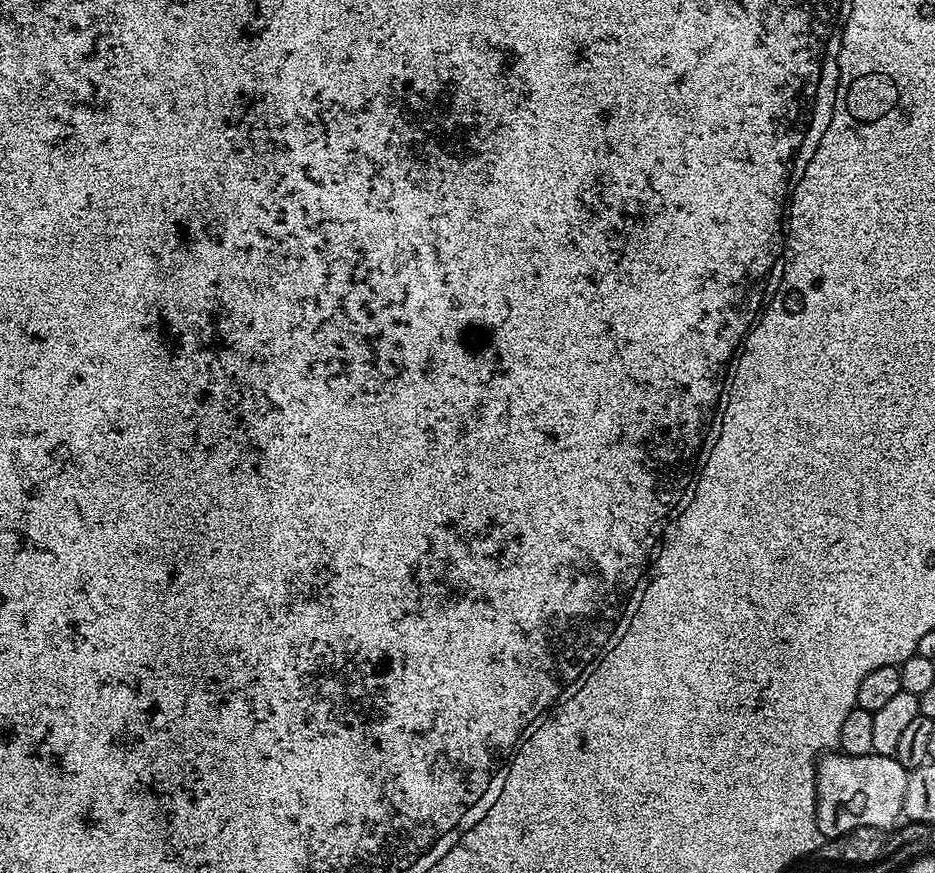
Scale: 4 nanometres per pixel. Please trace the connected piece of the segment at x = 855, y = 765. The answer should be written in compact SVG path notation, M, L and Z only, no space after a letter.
M833 750L819 757L816 821L821 837L837 840L859 828L891 829L904 810L908 774L909 769L901 768L895 756L845 756L843 752Z

